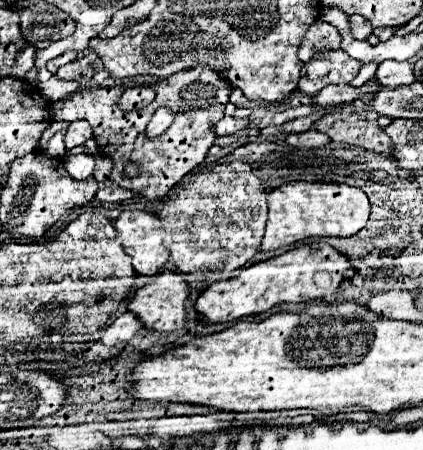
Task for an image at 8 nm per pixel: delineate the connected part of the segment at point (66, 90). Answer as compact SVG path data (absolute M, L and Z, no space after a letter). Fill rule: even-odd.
M52 76L48 82L42 82L38 88L40 88L40 94L44 94L44 98L48 98L50 102L56 102L56 100L72 96L76 92L78 84L76 82L62 82L56 76Z

